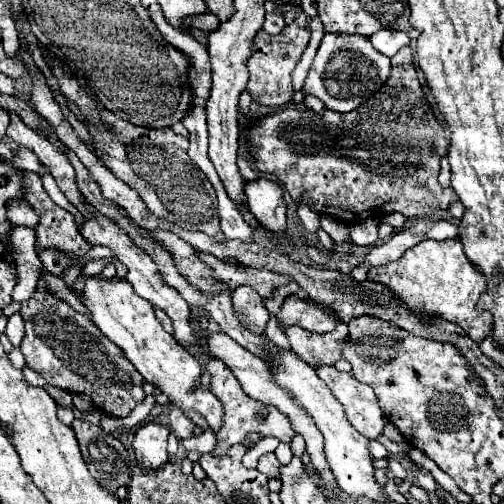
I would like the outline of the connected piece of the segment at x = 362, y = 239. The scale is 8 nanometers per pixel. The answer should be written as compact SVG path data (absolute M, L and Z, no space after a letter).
M366 219L350 227L350 239L354 245L376 245L378 243L378 221Z

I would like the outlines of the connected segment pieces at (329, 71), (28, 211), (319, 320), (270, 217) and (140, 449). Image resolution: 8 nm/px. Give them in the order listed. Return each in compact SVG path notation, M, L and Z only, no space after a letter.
M326 33L316 59L308 71L304 83L304 95L314 95L324 101L324 105L336 113L348 113L356 109L368 95L382 89L390 73L390 59L380 55L368 37L346 35L346 33Z
M18 199L8 205L8 219L12 221L12 225L26 225L26 227L34 227L38 223L38 215L34 213L34 209Z
M290 295L276 317L280 319L280 327L300 325L302 329L308 329L312 333L328 333L336 329L338 323L334 313L326 311L322 305L300 299L298 295Z
M264 177L256 181L246 181L246 205L264 229L274 233L274 237L284 243L286 231L286 201L278 181L268 181Z
M148 421L138 427L132 449L142 469L156 469L168 461L168 451L166 451L168 433L170 429L166 425L154 421Z

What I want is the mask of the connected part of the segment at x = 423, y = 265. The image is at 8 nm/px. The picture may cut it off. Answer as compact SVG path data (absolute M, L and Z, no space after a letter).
M460 239L422 241L416 247L408 249L398 261L390 261L382 267L372 267L368 271L368 279L388 285L396 295L406 301L408 309L440 315L460 325L478 343L490 333L494 325L492 313L476 309L478 297L486 291L488 283L484 273L480 273L480 269L476 269L476 265L468 261Z

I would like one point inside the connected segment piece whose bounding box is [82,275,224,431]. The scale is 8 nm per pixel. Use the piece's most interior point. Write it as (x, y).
(128, 320)

